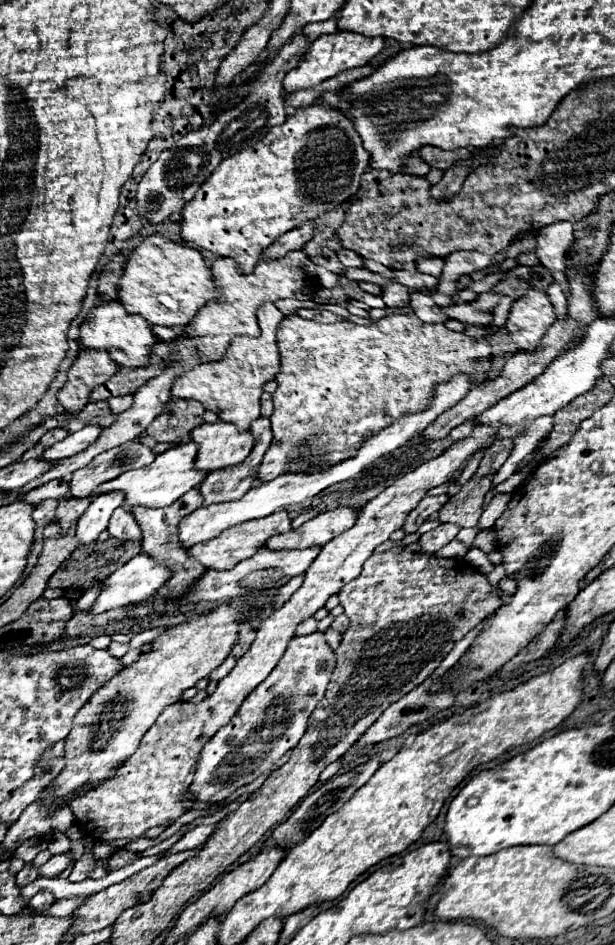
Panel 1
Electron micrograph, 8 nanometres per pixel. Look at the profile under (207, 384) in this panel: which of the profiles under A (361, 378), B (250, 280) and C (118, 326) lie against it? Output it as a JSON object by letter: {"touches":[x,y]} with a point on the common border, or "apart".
{"A":{"touches":[278,348]},"B":{"touches":[244,335]},"C":"apart"}

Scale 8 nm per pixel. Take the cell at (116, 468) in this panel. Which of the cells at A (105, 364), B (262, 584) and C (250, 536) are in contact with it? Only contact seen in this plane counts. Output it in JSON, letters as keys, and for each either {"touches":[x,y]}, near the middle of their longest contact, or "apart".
{"A":"apart","B":"apart","C":"apart"}

